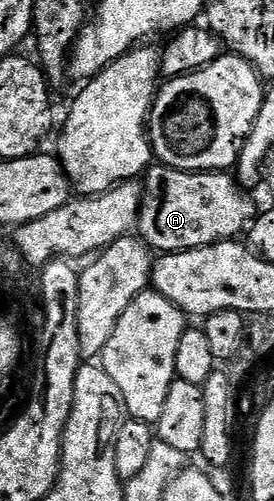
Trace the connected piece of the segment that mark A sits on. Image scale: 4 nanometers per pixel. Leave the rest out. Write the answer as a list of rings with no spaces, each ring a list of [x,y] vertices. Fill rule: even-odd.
[[[154,164],[142,182],[136,234],[151,251],[162,254],[179,254],[182,250],[228,242],[237,239],[238,233],[241,230],[243,233],[254,221],[256,209],[250,198],[253,197],[243,193],[229,173],[173,170],[170,166]]]

